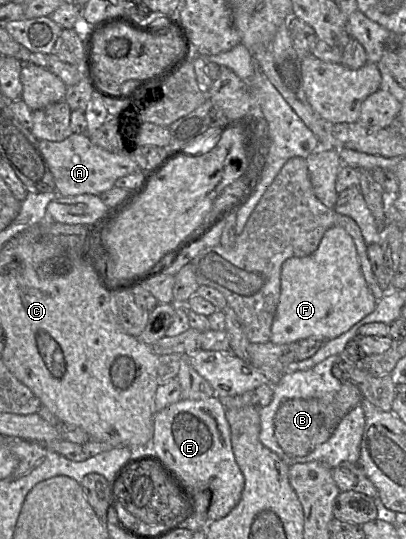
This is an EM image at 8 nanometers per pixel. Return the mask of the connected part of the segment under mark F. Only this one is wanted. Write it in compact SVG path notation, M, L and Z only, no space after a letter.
M342 227L329 228L316 251L283 263L280 298L269 342L281 345L309 337L332 340L372 313L377 301L361 272L352 237Z

